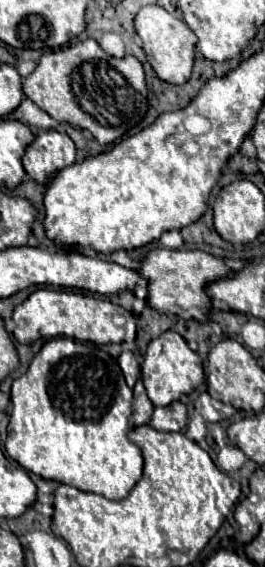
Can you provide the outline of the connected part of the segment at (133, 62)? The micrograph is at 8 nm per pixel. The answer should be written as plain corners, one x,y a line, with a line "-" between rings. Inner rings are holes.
86,38
86,40
82,40
82,42
78,42
78,44
70,44
70,46
64,46
64,48
60,48
60,50
50,50
50,52
46,52
46,54
44,54
44,56
40,58
40,62
38,62
38,66
36,66
36,70
34,70
34,72
32,72
32,74
30,74
30,76
28,76
26,80
24,80
24,94
26,94
26,96
28,96
30,100
32,100
32,102
36,102
36,104
38,104
38,106
40,106
42,110
46,110
46,112
48,112
48,114
50,114
52,118
56,118
58,122
68,122
68,124
74,124
74,126
80,126
82,130
88,130
88,132
90,132
90,134
92,134
92,136
94,136
94,138
98,140
98,144
102,144
102,146
108,146
108,144
112,144
112,142
116,142
118,138
122,138
124,134
128,134
128,132
130,132
130,130
132,130
134,126
138,126
138,124
142,122
142,118
146,116
146,110
148,110
148,88
146,88
146,76
144,76
144,68
142,68
142,62
140,62
138,58
134,58
134,56
126,56
126,58
120,58
120,60
118,60
118,58
114,58
114,56
108,56
108,54
106,54
106,52
104,52
104,50
100,48
100,44
98,44
96,40
92,40
92,38
-
96,64
100,64
100,70
96,70
96,68
94,68
-
86,66
92,66
92,68
94,68
94,72
90,70
90,72
86,74

